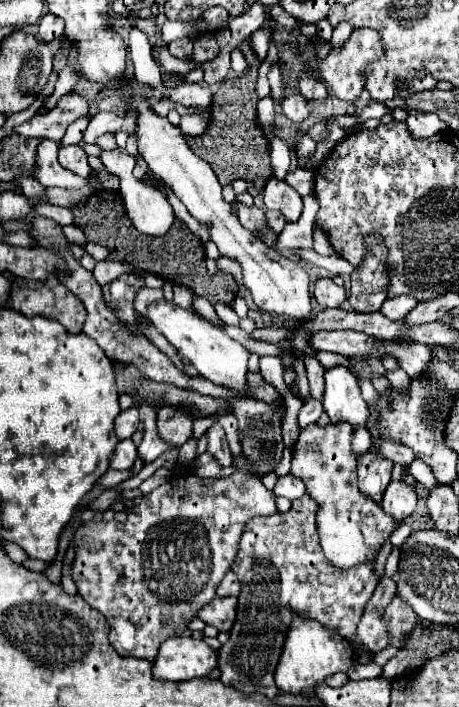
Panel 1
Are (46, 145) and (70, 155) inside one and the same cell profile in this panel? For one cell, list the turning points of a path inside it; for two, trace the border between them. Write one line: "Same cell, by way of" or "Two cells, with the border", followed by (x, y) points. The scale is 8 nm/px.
Two cells, with the border (60, 148), (58, 159), (61, 166), (68, 168), (79, 176), (89, 178)

